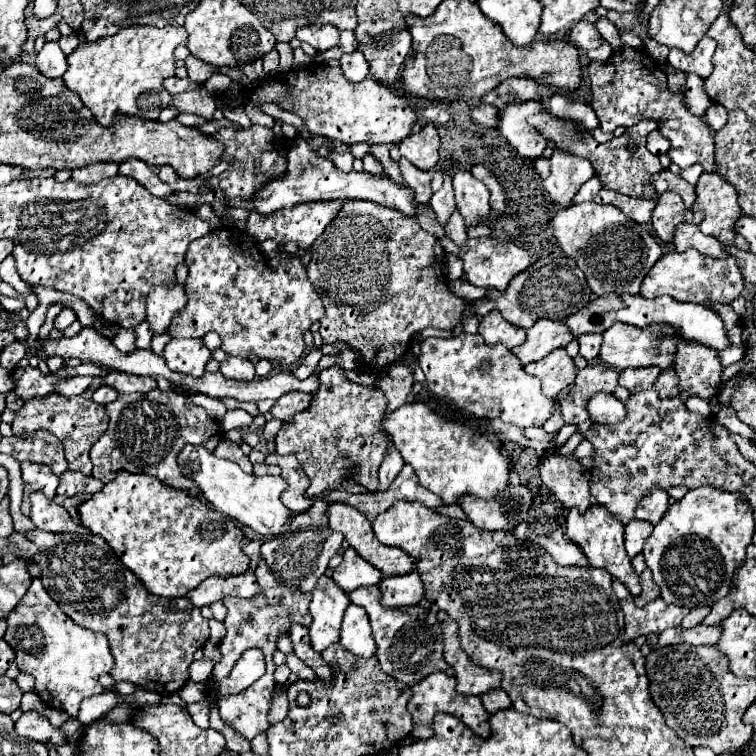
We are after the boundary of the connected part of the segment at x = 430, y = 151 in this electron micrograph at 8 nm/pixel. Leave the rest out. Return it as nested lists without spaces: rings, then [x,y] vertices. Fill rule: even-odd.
[[[428,123],[418,133],[408,135],[400,143],[396,143],[394,149],[390,151],[390,155],[396,161],[398,161],[398,157],[406,157],[418,169],[430,171],[438,161],[438,147],[440,147],[440,139],[438,139],[436,127],[432,123]]]

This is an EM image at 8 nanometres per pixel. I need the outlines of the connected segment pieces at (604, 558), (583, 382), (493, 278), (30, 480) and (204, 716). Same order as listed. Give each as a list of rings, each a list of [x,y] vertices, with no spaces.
[[[590,505],[584,513],[580,513],[578,509],[570,509],[570,515],[566,519],[566,533],[576,545],[580,545],[592,567],[604,567],[614,579],[622,581],[632,595],[640,595],[638,575],[634,573],[630,557],[624,549],[624,525],[616,519],[614,513],[610,513],[602,505]]]
[[[588,365],[578,371],[574,383],[562,390],[556,399],[566,424],[580,424],[588,420],[588,399],[596,393],[614,393],[618,387],[618,373],[608,365]]]
[[[444,236],[439,239],[445,252],[456,254],[464,261],[464,275],[466,281],[478,287],[496,287],[498,291],[504,291],[508,281],[524,271],[530,265],[530,255],[526,249],[518,247],[512,241],[500,241],[498,237],[480,237],[480,239],[468,239],[466,245],[461,248],[448,237]]]
[[[22,463],[22,479],[24,479],[24,503],[22,503],[22,513],[30,515],[30,503],[28,495],[32,491],[42,491],[52,499],[56,495],[58,487],[58,477],[44,465],[38,463]]]
[[[206,701],[190,703],[190,705],[186,705],[186,711],[190,713],[192,721],[194,721],[198,727],[202,727],[202,729],[210,727],[210,723],[208,723],[208,705],[206,705]]]

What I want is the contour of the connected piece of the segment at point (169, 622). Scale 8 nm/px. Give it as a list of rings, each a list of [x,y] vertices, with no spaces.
[[[32,529],[26,533],[26,537],[34,541],[40,549],[40,553],[32,557],[32,561],[42,569],[42,585],[48,595],[52,595],[52,599],[58,601],[64,613],[70,615],[78,625],[108,635],[110,651],[114,655],[114,667],[110,671],[114,681],[130,681],[146,691],[154,691],[160,695],[176,693],[186,685],[192,655],[210,637],[208,619],[200,615],[198,607],[192,607],[192,603],[188,603],[188,599],[184,597],[168,599],[148,593],[140,579],[128,567],[124,567],[124,563],[120,563],[110,545],[98,535],[70,533],[70,539],[66,541],[66,535],[62,533]]]

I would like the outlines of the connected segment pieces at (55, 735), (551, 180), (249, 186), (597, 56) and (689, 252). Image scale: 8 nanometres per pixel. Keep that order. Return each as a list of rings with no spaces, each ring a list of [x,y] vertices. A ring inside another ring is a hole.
[[[36,711],[22,713],[22,717],[16,721],[16,733],[40,743],[66,743],[64,735],[58,727],[54,727],[46,717],[42,717]]]
[[[554,149],[550,161],[550,177],[544,181],[544,189],[550,193],[552,201],[568,207],[578,189],[594,175],[594,167],[588,159],[578,155],[568,155],[568,151]]]
[[[252,125],[250,129],[232,129],[232,127],[224,127],[224,129],[218,129],[214,133],[214,137],[218,141],[224,143],[224,155],[222,159],[230,161],[234,159],[234,165],[232,169],[226,169],[222,175],[218,177],[210,177],[208,179],[208,187],[210,189],[220,189],[224,191],[224,195],[228,199],[232,197],[240,197],[240,199],[250,199],[250,195],[254,195],[254,189],[258,187],[258,183],[264,183],[268,177],[272,175],[282,175],[286,171],[286,149],[278,149],[276,145],[276,135],[272,129],[266,129],[266,127],[258,127],[258,125]],[[256,165],[260,165],[260,181],[256,177]]]
[[[602,38],[601,45],[596,49],[591,49],[587,52],[587,56],[590,60],[594,61],[606,61],[608,57],[612,54],[613,49],[609,43]]]
[[[686,249],[682,253],[666,253],[662,255],[652,271],[644,277],[644,287],[642,295],[648,299],[670,295],[676,301],[688,301],[688,303],[724,303],[730,305],[736,297],[740,297],[744,291],[744,279],[736,267],[736,259],[726,257],[726,259],[712,259],[696,253],[694,249]]]

